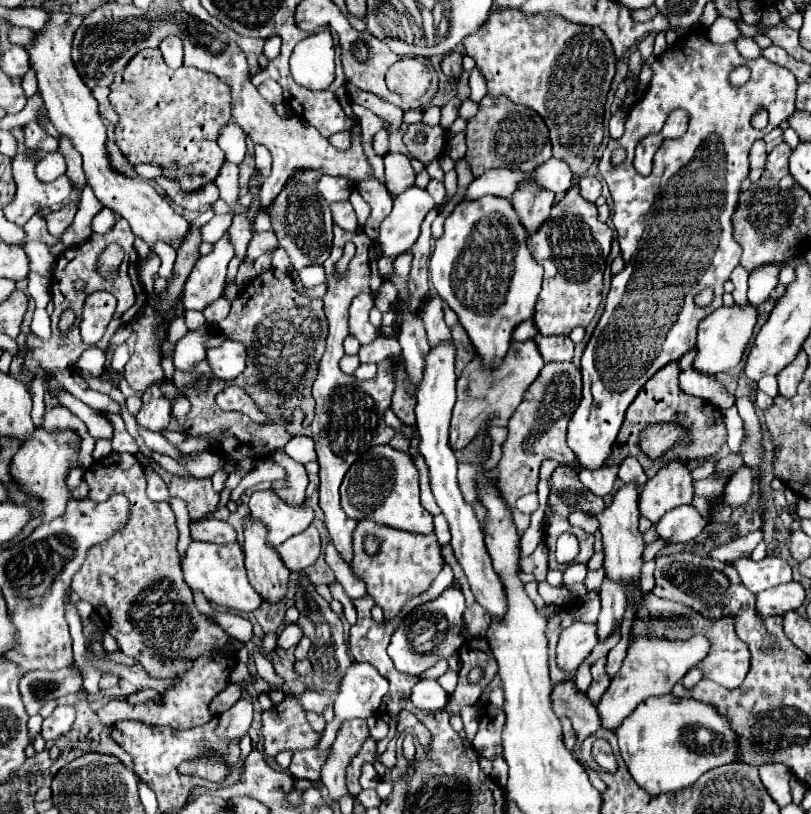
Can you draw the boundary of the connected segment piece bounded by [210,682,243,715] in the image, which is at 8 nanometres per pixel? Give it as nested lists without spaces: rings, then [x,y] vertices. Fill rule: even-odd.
[[[230,682],[228,687],[217,695],[210,705],[212,715],[219,715],[228,710],[242,695],[243,687]]]

